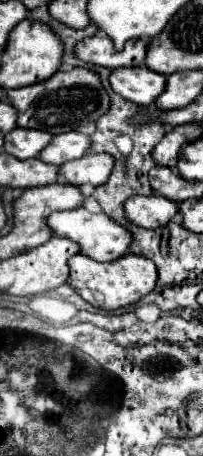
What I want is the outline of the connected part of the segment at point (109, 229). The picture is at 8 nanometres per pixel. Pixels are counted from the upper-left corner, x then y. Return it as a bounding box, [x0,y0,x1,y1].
[48,207,132,261]

